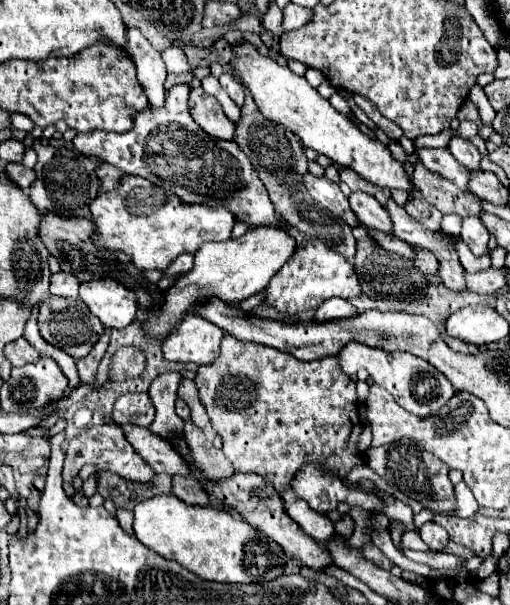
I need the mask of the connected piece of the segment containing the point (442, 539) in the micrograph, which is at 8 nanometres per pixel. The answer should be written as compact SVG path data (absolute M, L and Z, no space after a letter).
M426 522L422 528L420 528L420 536L422 536L422 540L428 544L428 548L430 550L434 550L434 552L440 552L440 550L444 550L444 546L448 544L448 532L442 528L442 526L438 526L438 524L434 524L434 522Z

